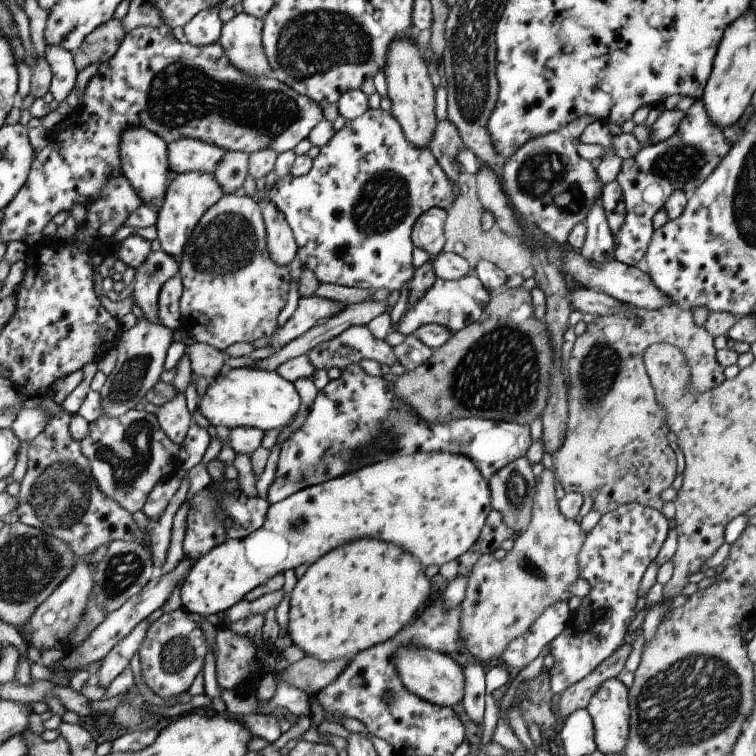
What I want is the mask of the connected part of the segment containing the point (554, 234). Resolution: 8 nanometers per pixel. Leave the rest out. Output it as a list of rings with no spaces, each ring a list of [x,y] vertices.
[[[560,131],[532,138],[513,151],[502,164],[502,179],[503,192],[510,198],[512,208],[528,223],[533,223],[545,237],[553,239],[554,244],[559,247],[566,243],[573,226],[584,222],[590,206],[599,198],[603,186],[595,173],[595,163],[581,158],[577,148],[571,143],[571,138],[565,137]]]

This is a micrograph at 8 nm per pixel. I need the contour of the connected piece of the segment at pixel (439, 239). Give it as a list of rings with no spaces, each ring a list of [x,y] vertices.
[[[437,207],[426,210],[417,217],[410,230],[412,246],[427,252],[430,258],[445,250],[444,220],[446,212]]]

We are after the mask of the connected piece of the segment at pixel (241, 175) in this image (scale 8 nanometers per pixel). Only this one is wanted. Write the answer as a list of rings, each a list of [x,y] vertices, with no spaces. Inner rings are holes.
[[[225,151],[214,166],[213,176],[224,194],[238,194],[246,176],[248,154],[241,151]]]

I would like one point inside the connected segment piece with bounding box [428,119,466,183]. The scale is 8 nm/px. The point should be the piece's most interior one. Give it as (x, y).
(445, 142)

